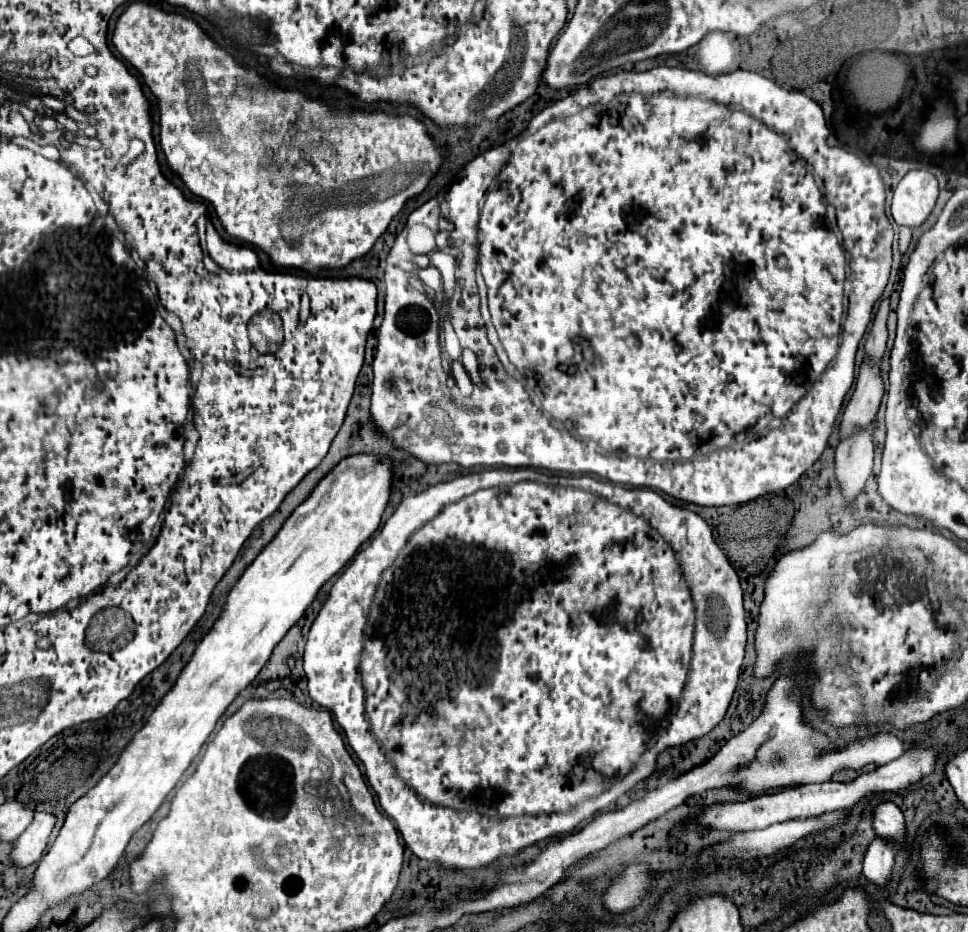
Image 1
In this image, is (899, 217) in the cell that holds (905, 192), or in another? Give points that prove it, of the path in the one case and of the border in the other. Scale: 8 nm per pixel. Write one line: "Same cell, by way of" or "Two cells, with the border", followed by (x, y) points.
Same cell, by way of (899, 205)

